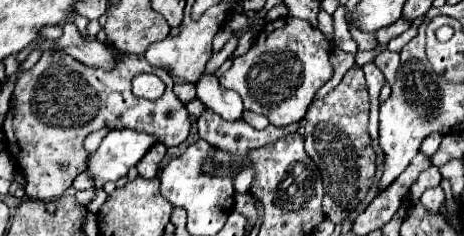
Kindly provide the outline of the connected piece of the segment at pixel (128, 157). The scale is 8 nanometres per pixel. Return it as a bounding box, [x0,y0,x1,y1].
[85,130,155,188]

